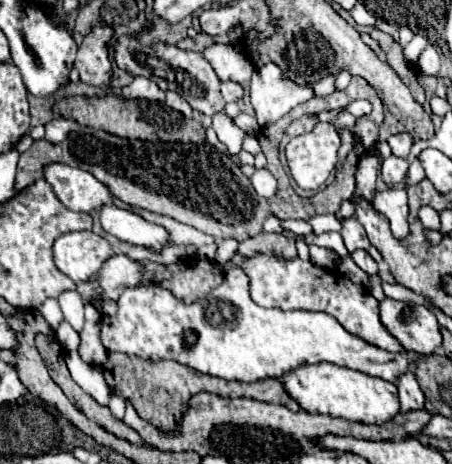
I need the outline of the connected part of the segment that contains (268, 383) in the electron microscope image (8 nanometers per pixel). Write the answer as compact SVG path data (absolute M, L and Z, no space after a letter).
M108 352L108 366L98 366L98 370L102 372L106 384L110 386L110 392L120 396L122 400L130 402L134 406L134 410L140 414L140 418L152 422L154 426L158 426L164 432L176 430L178 418L184 412L184 406L188 404L188 398L206 390L206 392L214 392L220 396L246 396L246 398L254 398L254 400L262 400L262 402L272 402L272 404L282 404L288 406L290 410L300 410L298 402L294 398L290 398L286 394L286 390L282 388L282 384L274 378L266 378L266 380L256 380L256 382L228 382L222 378L214 378L214 376L206 376L198 370L192 370L188 366L182 366L174 360L158 360L158 362L150 362L150 360L142 360L140 356L128 356L128 354L120 354L120 352Z

